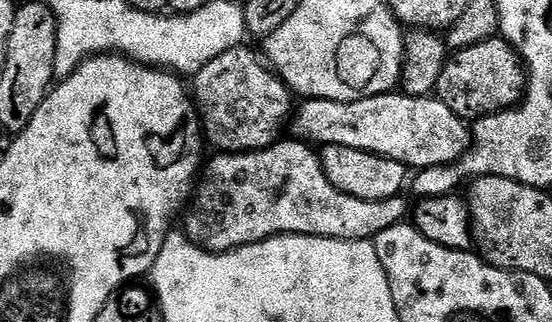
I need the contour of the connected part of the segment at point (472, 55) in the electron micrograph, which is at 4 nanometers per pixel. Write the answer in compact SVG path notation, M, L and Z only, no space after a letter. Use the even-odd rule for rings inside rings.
M492 35L487 41L468 49L456 49L448 56L435 84L434 96L449 111L468 123L474 123L490 113L518 106L525 92L525 66L519 54L502 36Z

